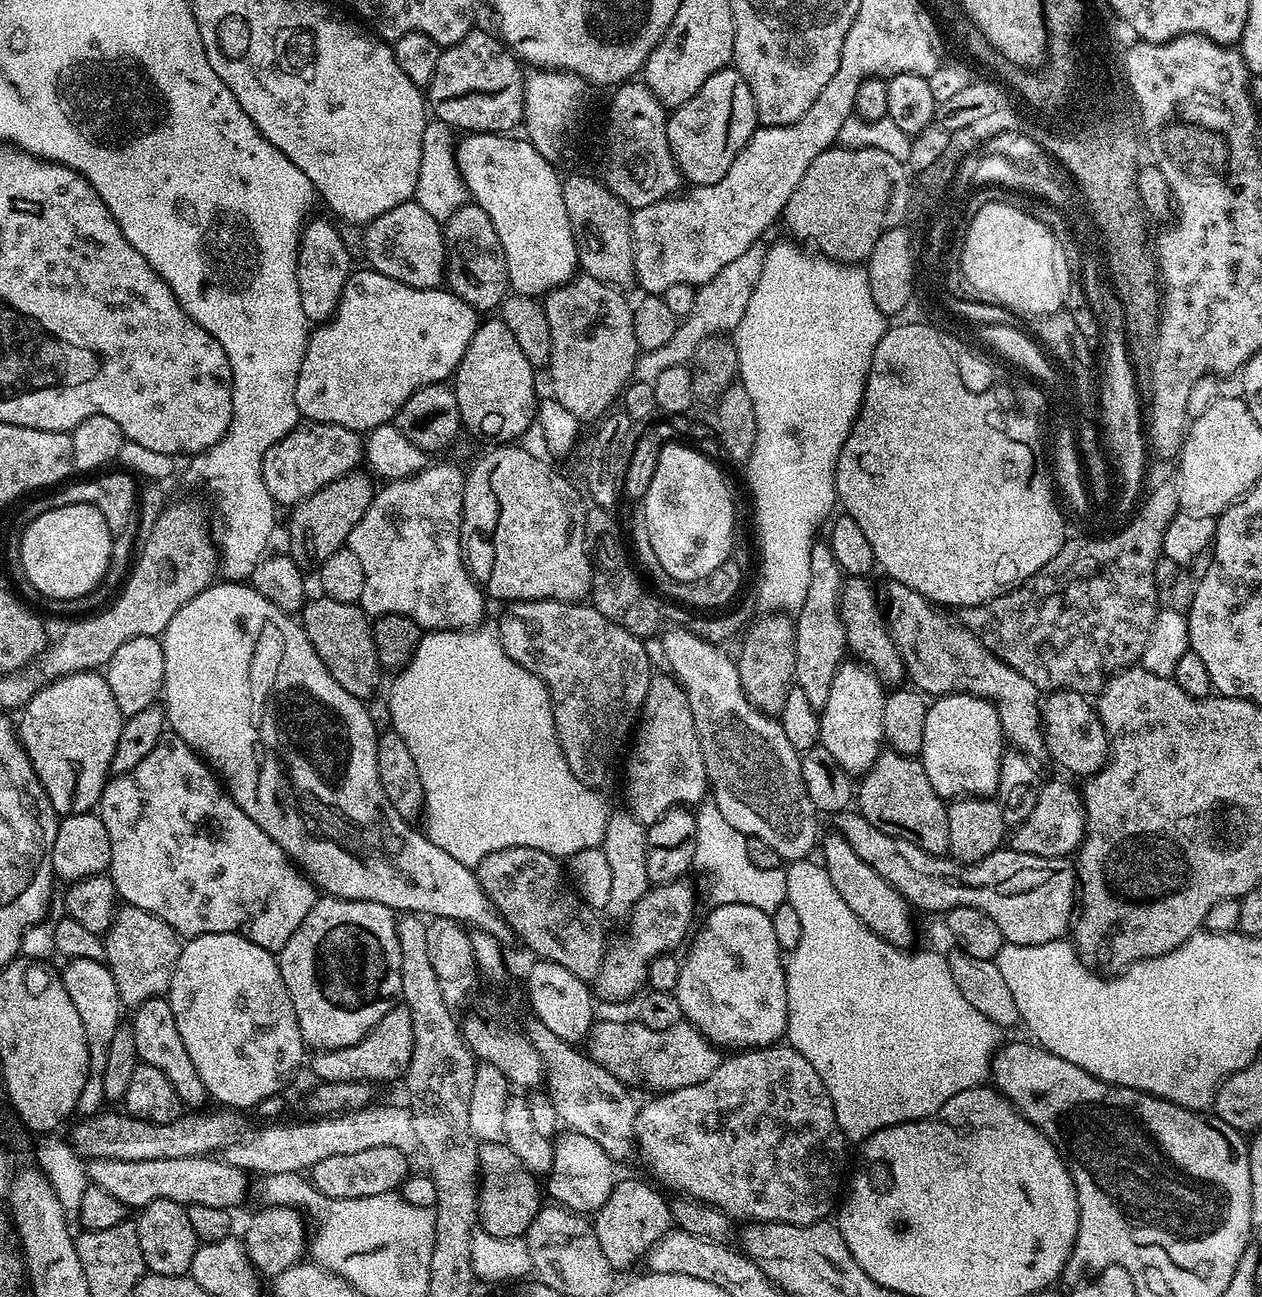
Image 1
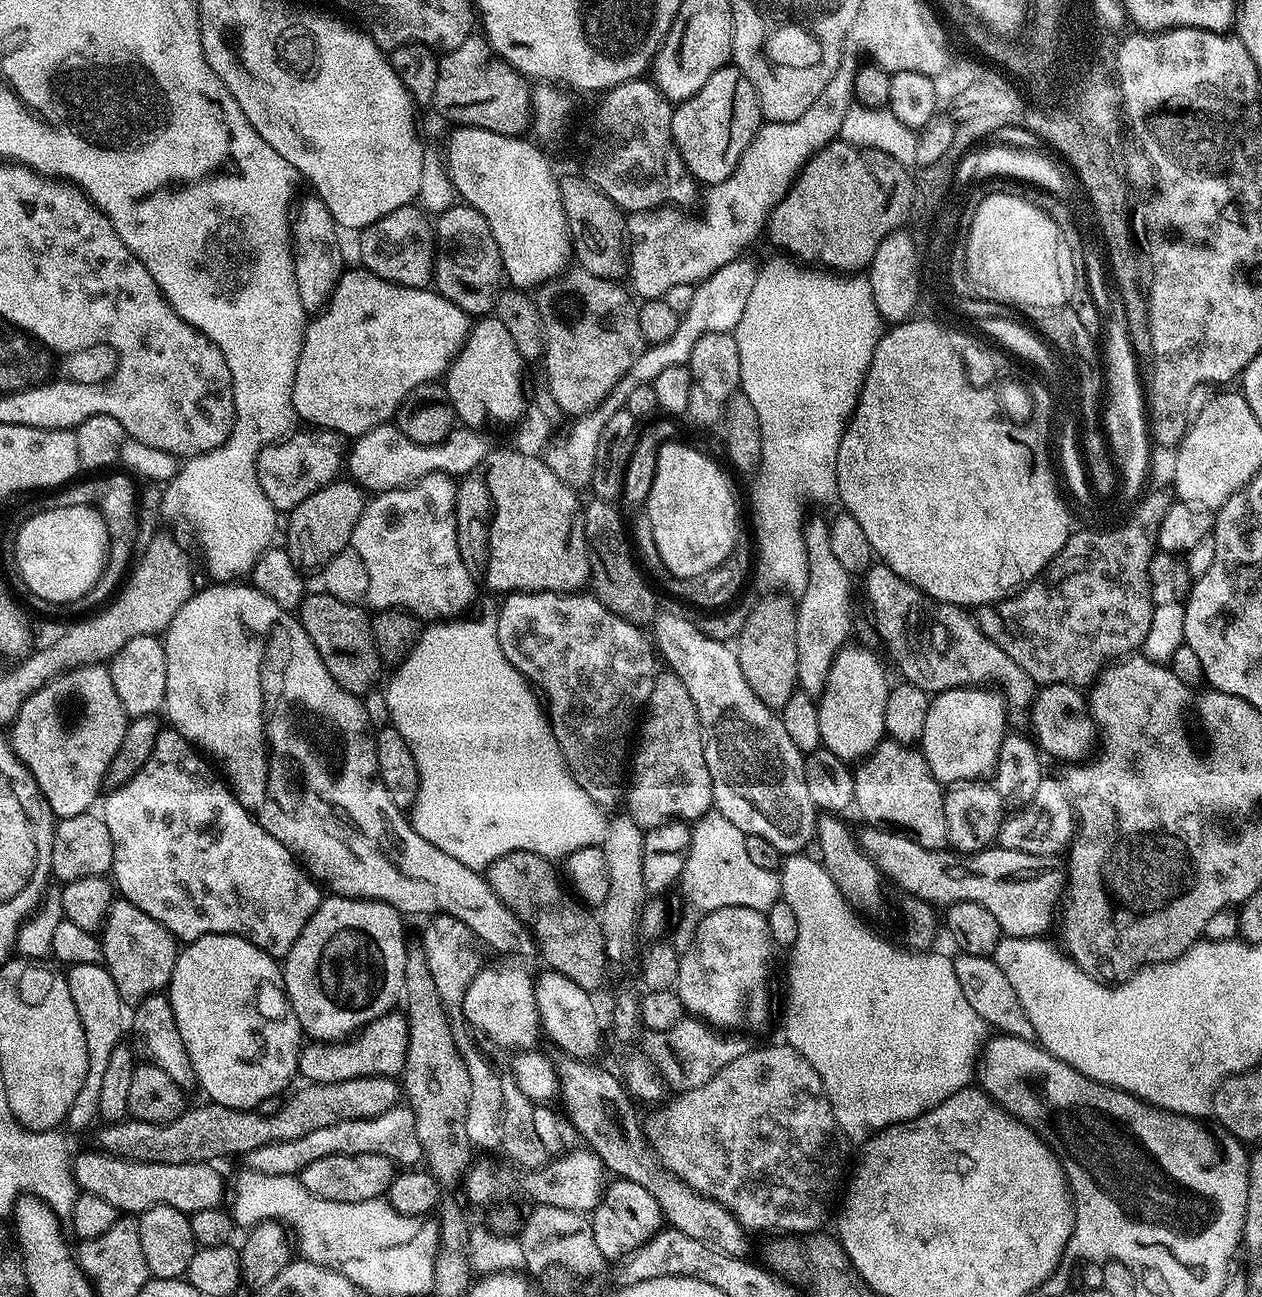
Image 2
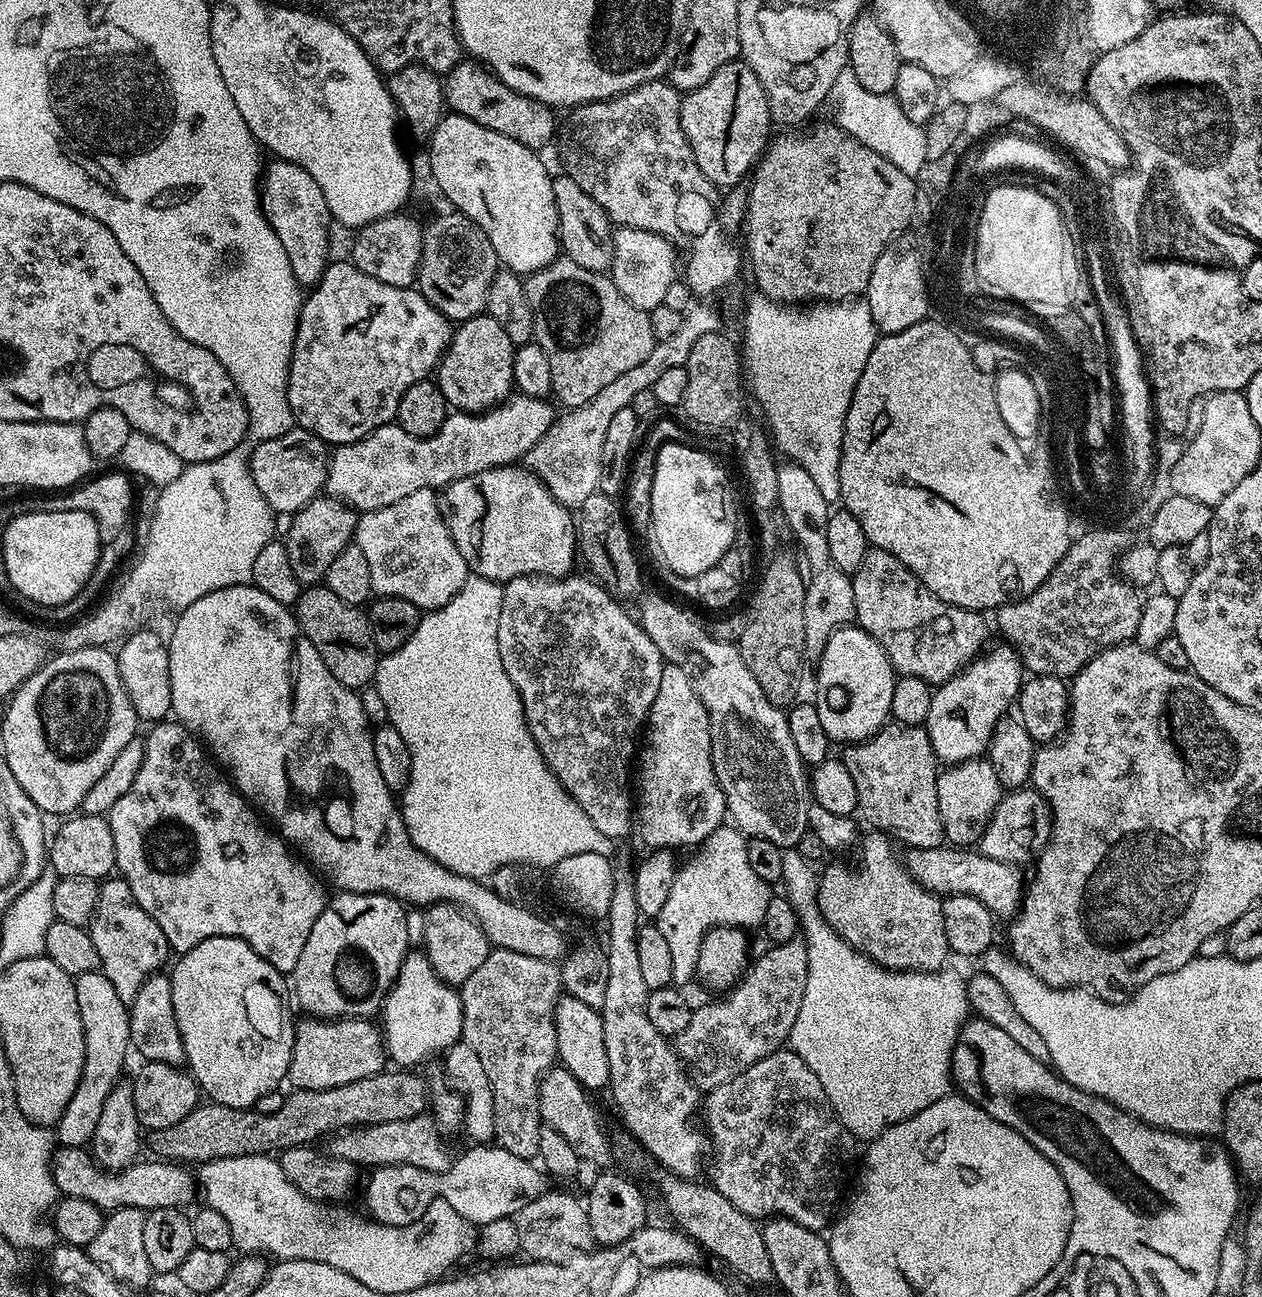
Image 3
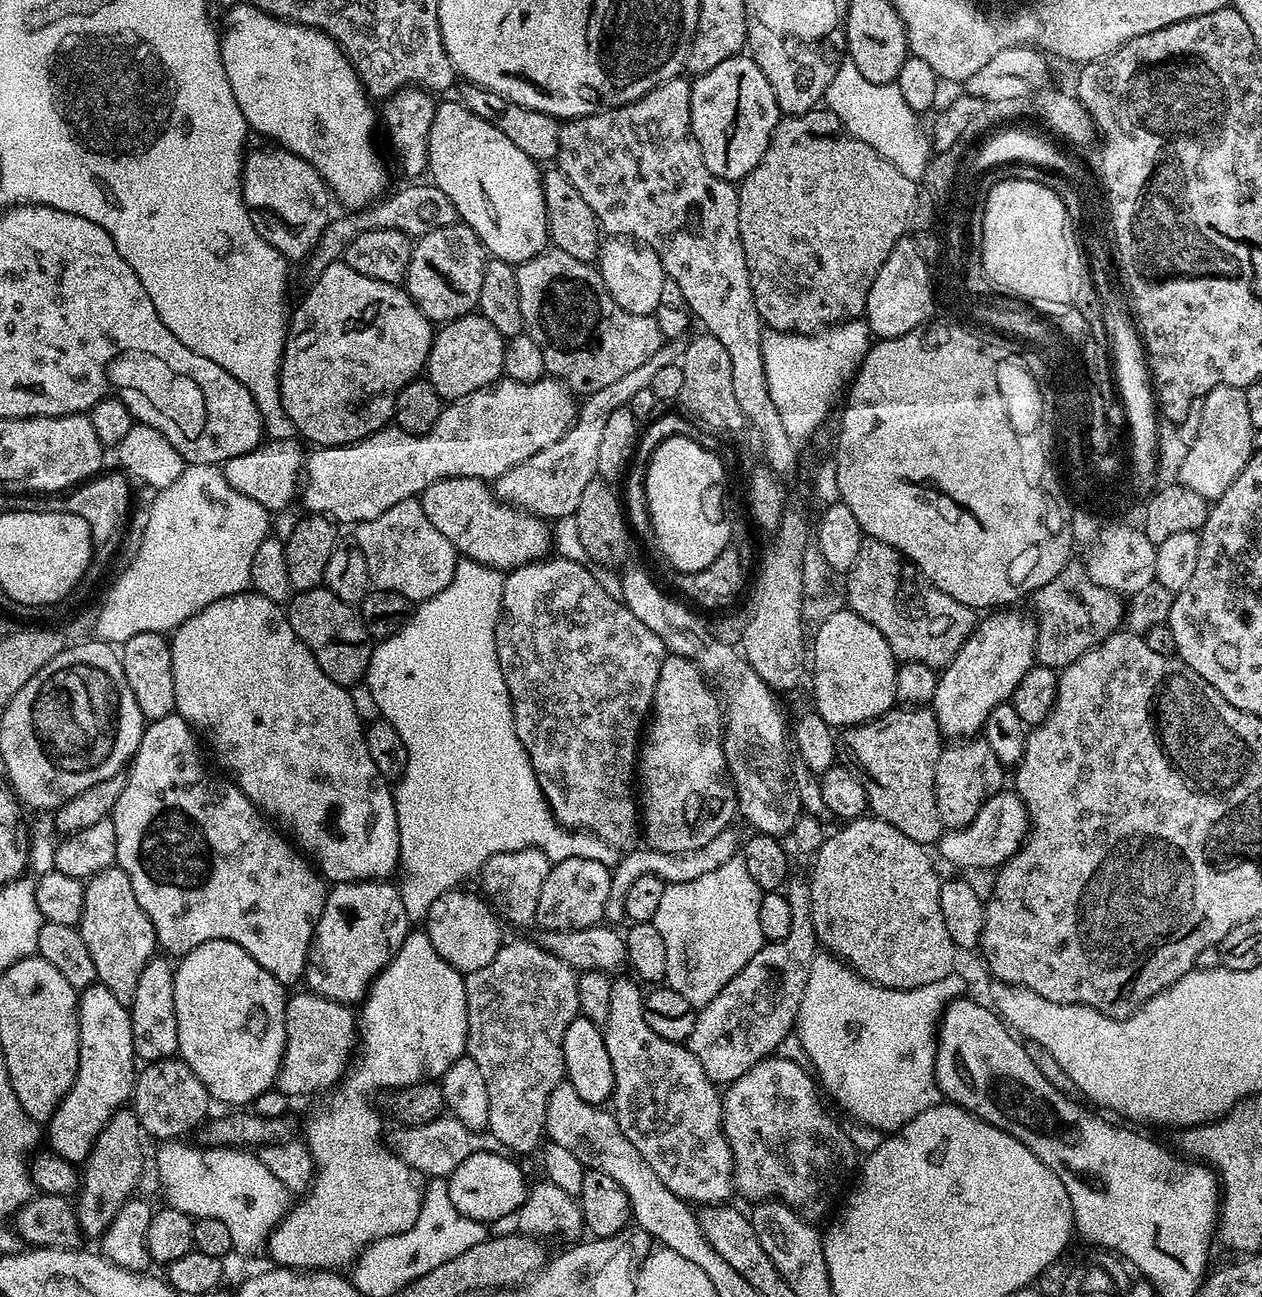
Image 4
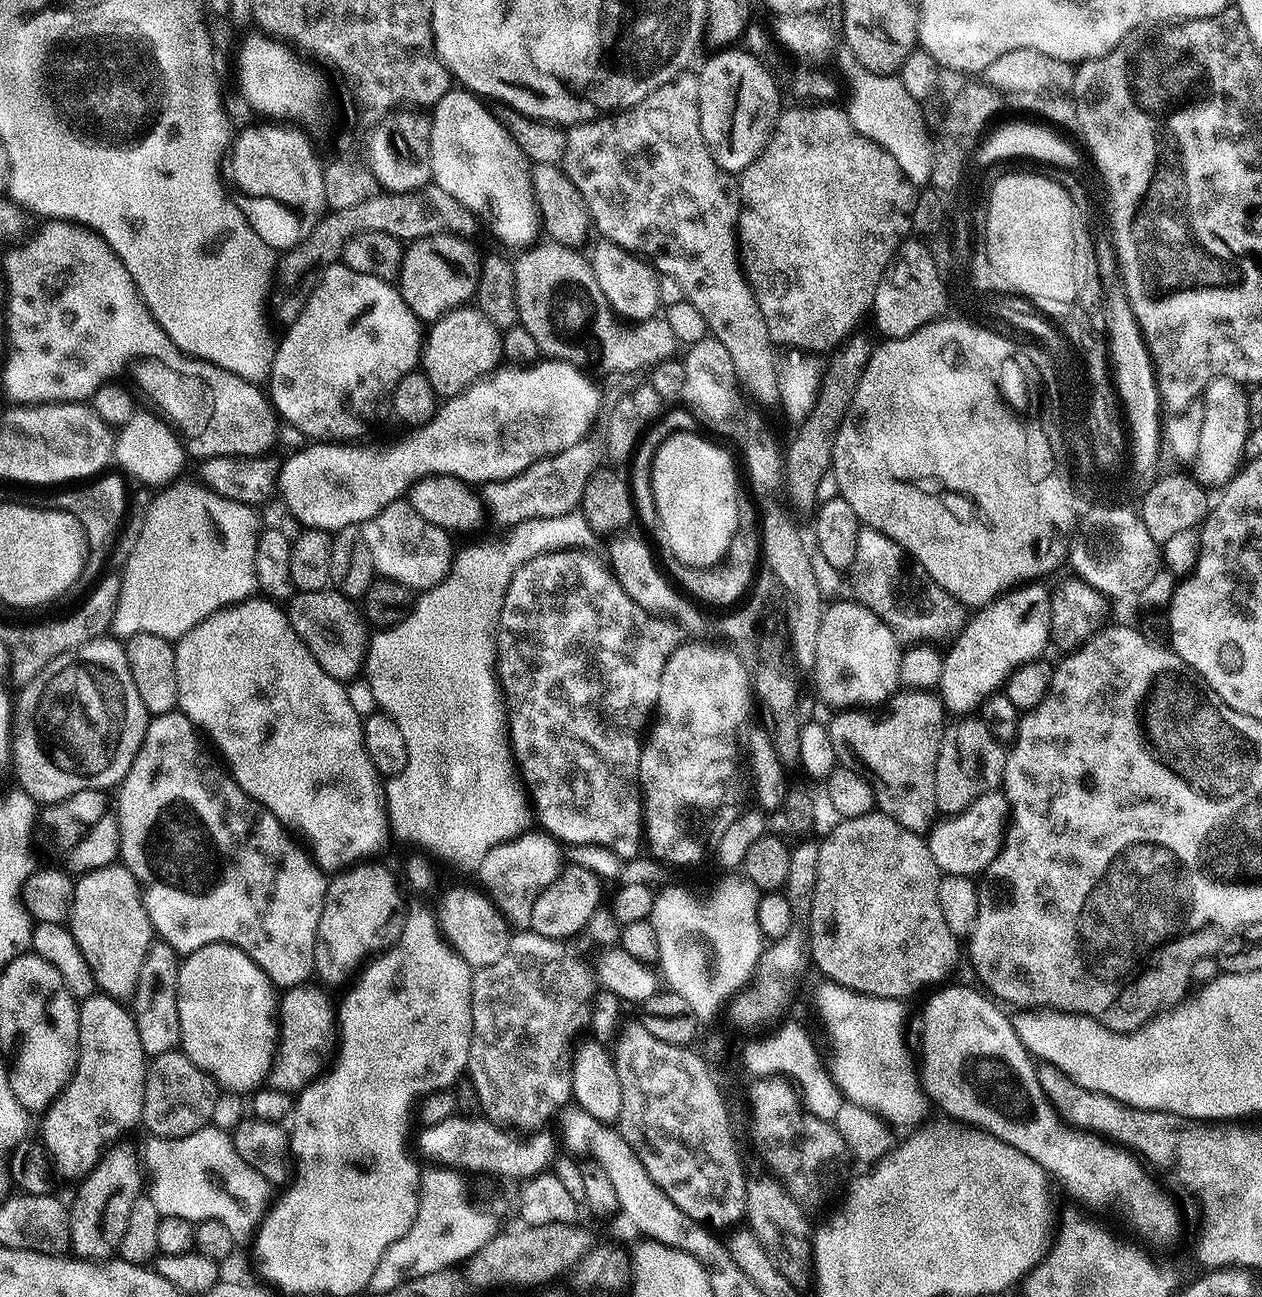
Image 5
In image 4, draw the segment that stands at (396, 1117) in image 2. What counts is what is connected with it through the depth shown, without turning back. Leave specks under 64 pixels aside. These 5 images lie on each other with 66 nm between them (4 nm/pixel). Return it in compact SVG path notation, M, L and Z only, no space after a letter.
M441 1114L437 1120L400 1126L397 1129L390 1139L393 1154L424 1178L447 1178L454 1169L462 1166L462 1162L466 1162L466 1158L470 1158L470 1154L494 1152L500 1148L498 1138L494 1138L491 1132L467 1129L452 1114Z

